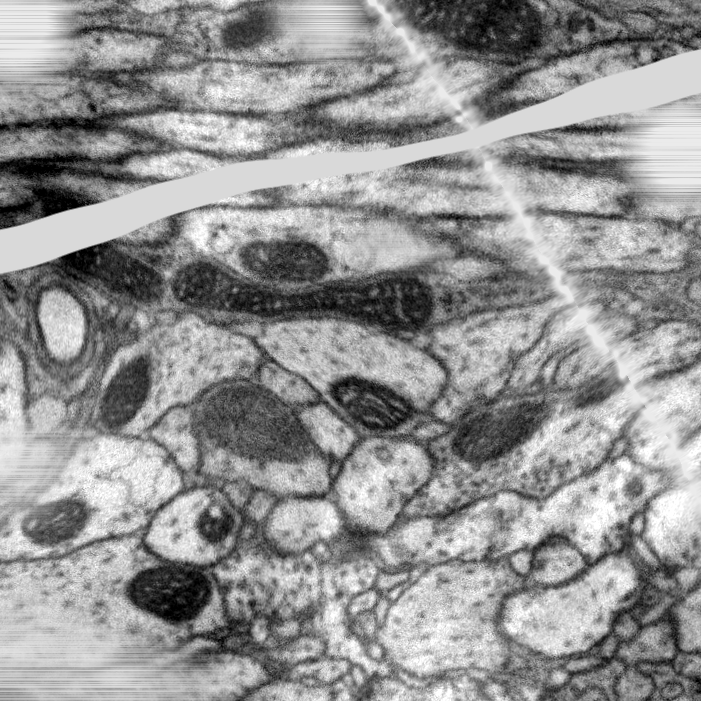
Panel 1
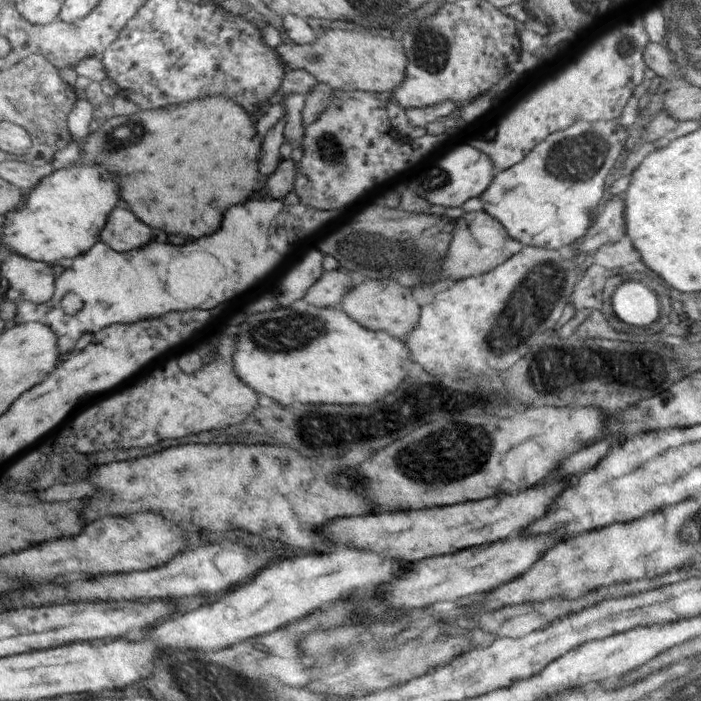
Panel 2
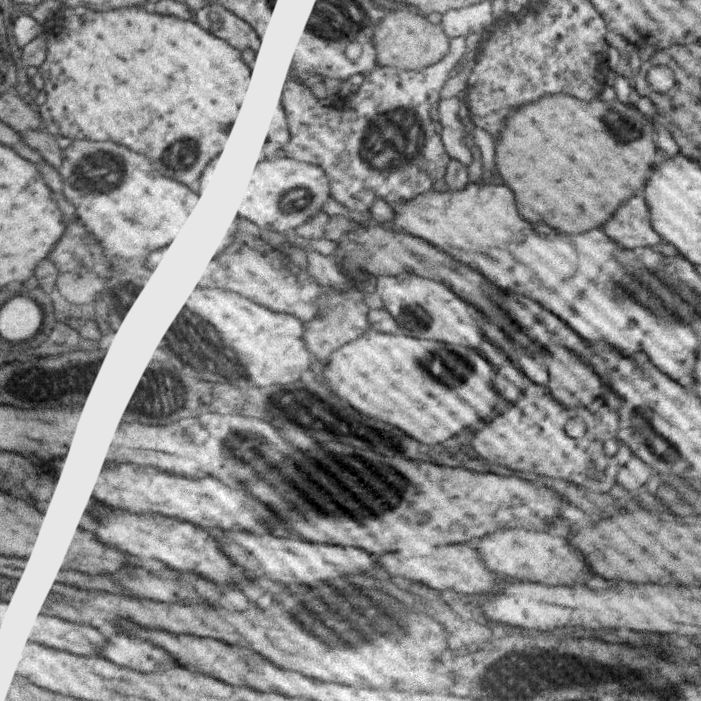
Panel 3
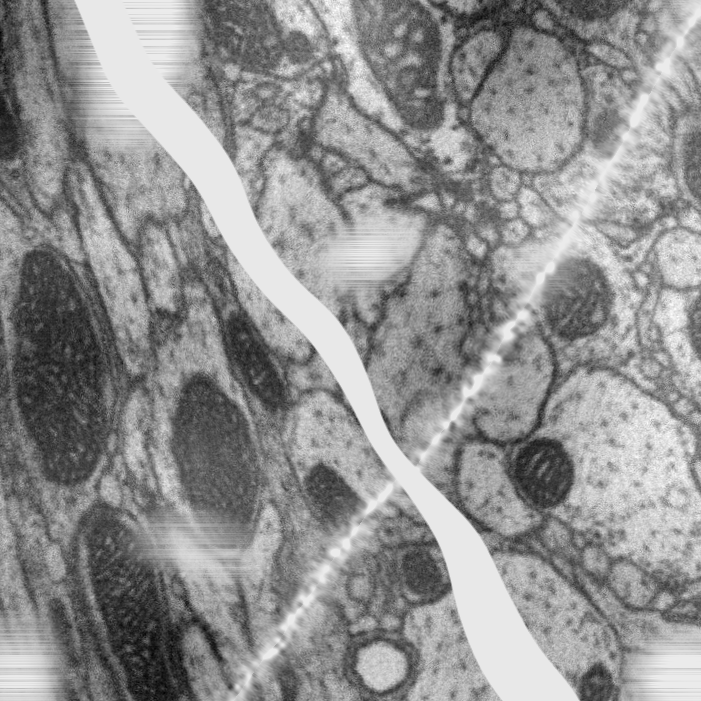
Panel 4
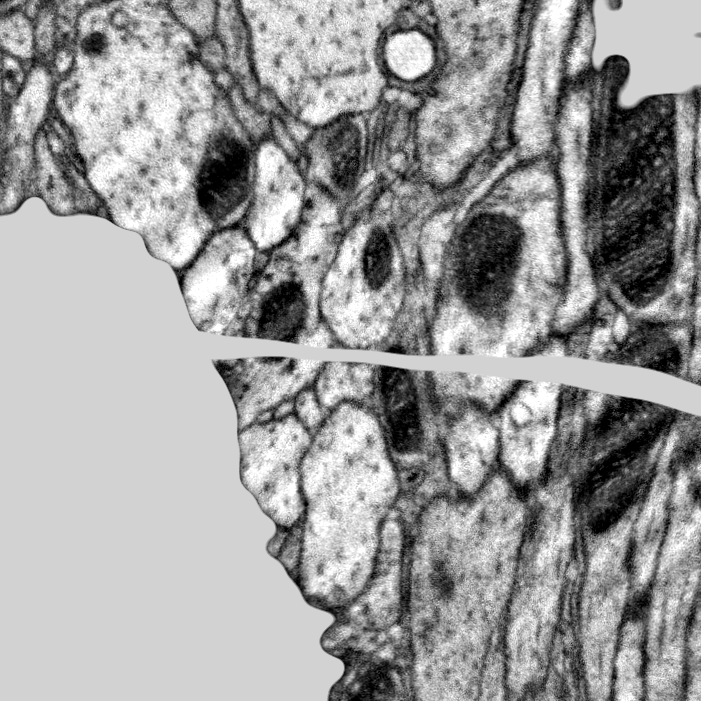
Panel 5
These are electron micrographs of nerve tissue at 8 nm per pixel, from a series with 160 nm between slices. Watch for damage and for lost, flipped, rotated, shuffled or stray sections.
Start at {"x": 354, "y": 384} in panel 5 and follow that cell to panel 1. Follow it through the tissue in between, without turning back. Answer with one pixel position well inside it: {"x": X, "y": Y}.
{"x": 290, "y": 388}

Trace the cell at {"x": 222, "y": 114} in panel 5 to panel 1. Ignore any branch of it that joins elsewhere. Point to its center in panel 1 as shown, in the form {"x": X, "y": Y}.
{"x": 103, "y": 600}

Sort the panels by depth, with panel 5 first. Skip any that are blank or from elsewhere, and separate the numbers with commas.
5, 4, 3, 2, 1

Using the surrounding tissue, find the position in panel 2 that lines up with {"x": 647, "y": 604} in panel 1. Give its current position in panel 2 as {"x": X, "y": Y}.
{"x": 37, "y": 213}

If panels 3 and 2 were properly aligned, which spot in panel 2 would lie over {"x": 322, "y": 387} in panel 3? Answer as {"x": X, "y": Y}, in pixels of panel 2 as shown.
{"x": 382, "y": 379}

